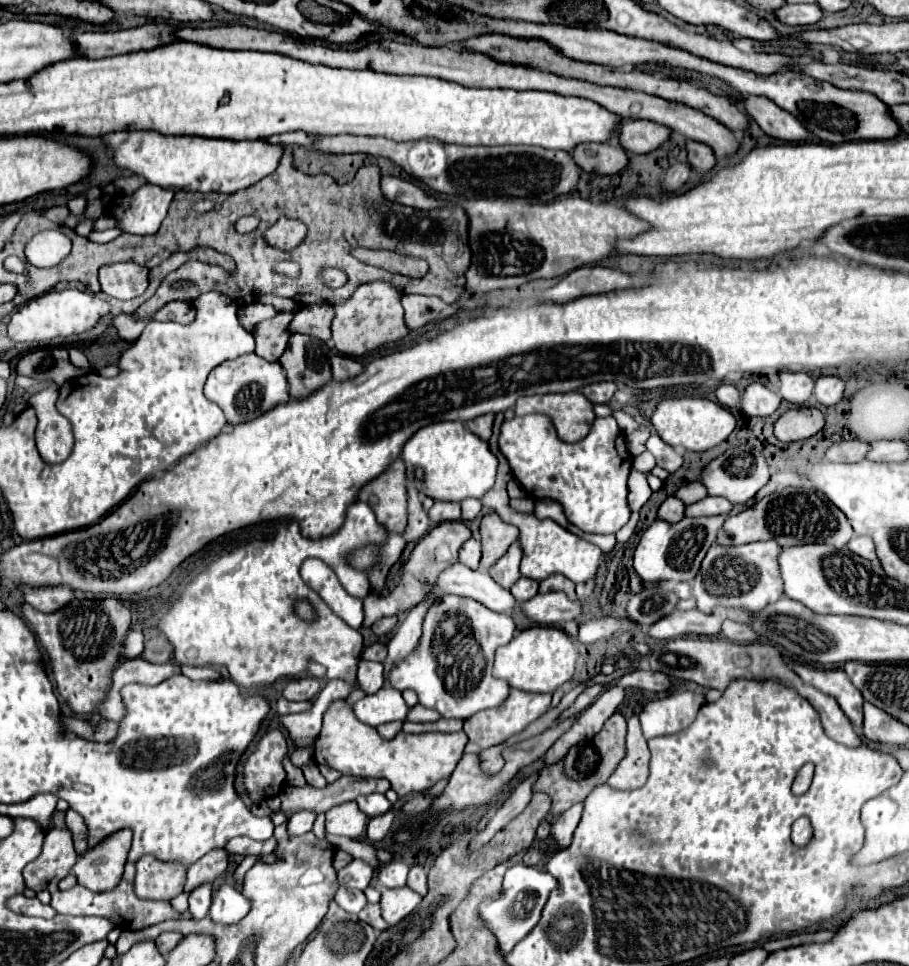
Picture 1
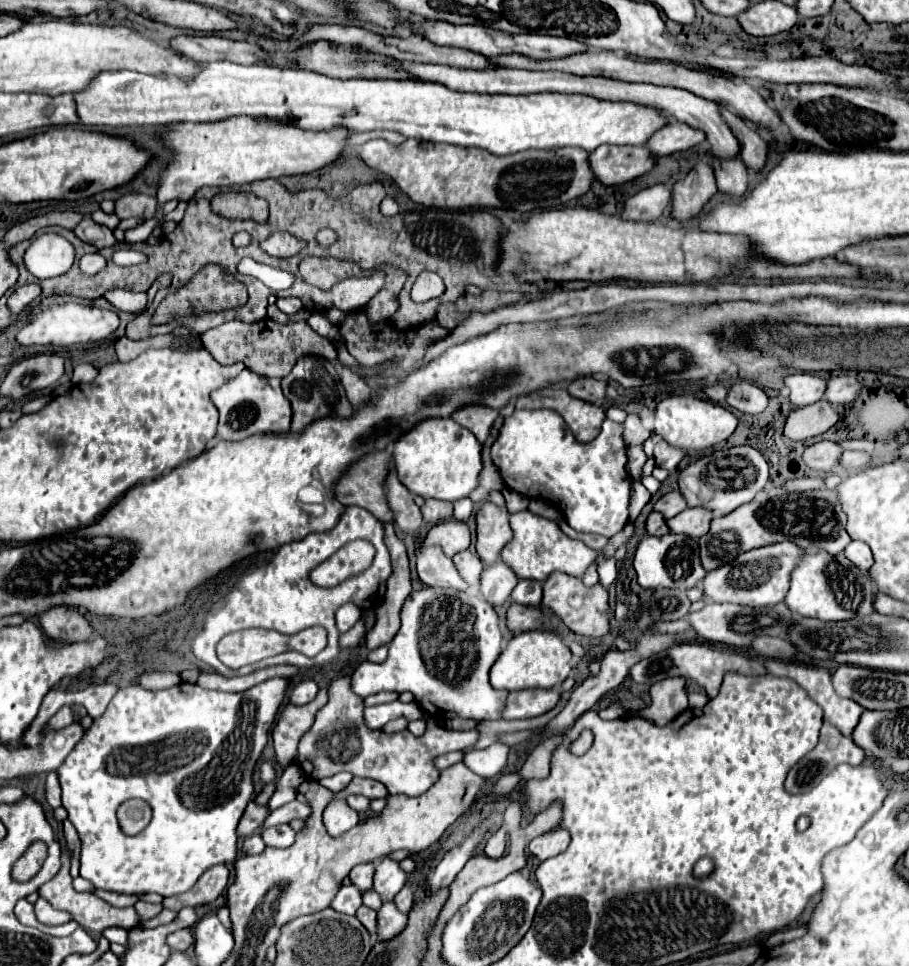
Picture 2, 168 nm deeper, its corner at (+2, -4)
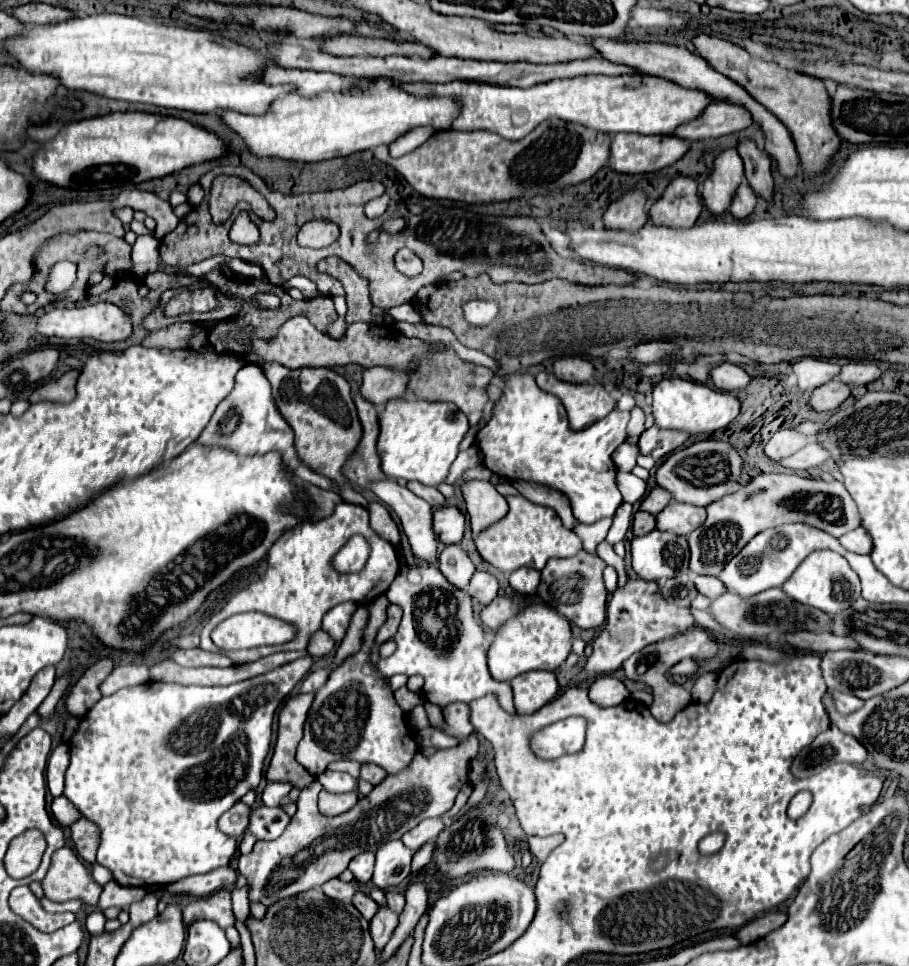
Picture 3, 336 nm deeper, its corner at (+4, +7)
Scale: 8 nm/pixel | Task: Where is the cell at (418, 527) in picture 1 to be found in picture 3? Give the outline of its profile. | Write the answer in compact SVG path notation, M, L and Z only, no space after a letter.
M355 400L359 420L363 426L363 436L351 454L351 458L343 466L345 478L355 484L357 488L365 490L371 480L379 480L385 476L381 472L381 460L377 458L377 436L379 436L379 422L377 422L377 410L367 400Z

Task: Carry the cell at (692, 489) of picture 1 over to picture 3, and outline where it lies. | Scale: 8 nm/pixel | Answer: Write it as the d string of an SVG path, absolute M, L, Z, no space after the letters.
M653 488L649 492L649 496L641 502L641 510L649 512L649 514L659 514L669 502L671 502L669 492L665 492L663 488Z

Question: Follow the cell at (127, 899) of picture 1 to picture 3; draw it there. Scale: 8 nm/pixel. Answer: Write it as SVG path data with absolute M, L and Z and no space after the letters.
M69 846L53 852L49 872L41 886L45 890L45 896L53 902L83 898L85 904L97 906L101 894L101 886L89 876L87 866Z

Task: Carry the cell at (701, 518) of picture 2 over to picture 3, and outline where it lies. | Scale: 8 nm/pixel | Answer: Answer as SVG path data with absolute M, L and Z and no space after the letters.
M671 502L665 510L655 516L655 528L661 532L673 532L679 536L687 536L695 528L705 522L705 508L697 508L691 504Z

